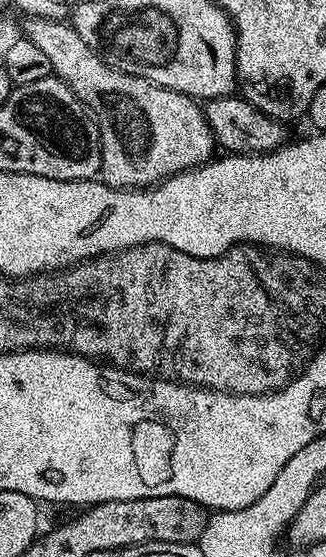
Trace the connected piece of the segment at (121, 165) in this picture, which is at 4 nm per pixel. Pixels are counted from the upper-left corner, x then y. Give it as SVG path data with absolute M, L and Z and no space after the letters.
M29 17L25 22L28 23L22 30L23 37L28 38L30 44L38 44L39 50L50 59L52 74L71 88L80 103L88 107L88 113L95 120L100 133L99 177L108 185L125 190L151 188L183 170L203 166L213 157L217 149L216 137L212 134L210 124L204 119L204 111L197 99L182 92L174 92L170 88L162 88L142 76L134 76L107 66L67 21Z

